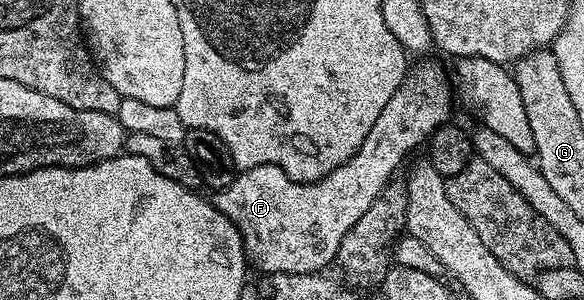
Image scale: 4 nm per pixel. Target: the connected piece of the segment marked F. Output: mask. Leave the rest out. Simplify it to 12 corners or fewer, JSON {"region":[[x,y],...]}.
{"region":[[436,64],[407,71],[348,160],[239,171],[212,202],[251,269],[322,272],[410,148],[451,119]]}

